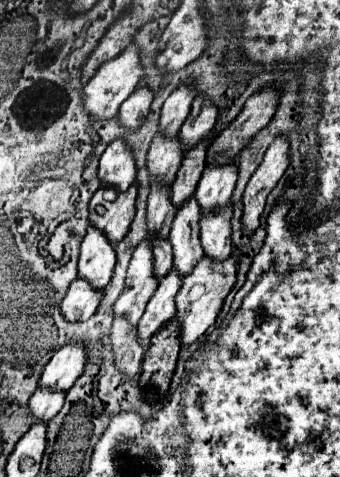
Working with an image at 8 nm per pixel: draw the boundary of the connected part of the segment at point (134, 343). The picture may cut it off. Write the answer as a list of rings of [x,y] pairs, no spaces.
[[[116,318],[110,334],[112,352],[118,368],[122,368],[128,376],[136,376],[136,372],[142,372],[142,360],[144,360],[144,346],[136,340],[136,328],[128,324],[124,318]]]

